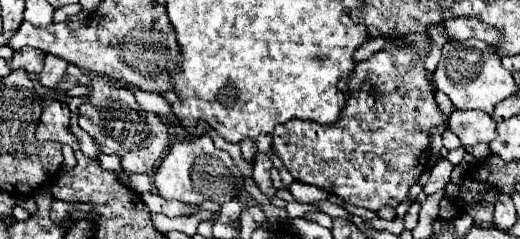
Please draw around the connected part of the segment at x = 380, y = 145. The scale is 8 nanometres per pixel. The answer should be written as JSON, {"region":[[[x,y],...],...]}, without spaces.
{"region":[[[406,34],[402,42],[402,46],[388,44],[384,50],[356,66],[354,74],[346,80],[346,86],[348,90],[356,90],[358,86],[358,94],[348,94],[348,102],[334,124],[322,126],[312,120],[294,118],[286,124],[276,126],[272,132],[274,150],[294,180],[318,186],[330,194],[344,198],[352,206],[368,208],[374,212],[384,206],[396,208],[406,200],[408,188],[414,186],[420,174],[426,170],[430,154],[430,130],[446,122],[446,114],[436,104],[436,88],[424,68],[424,62],[432,50],[430,36]]]}

